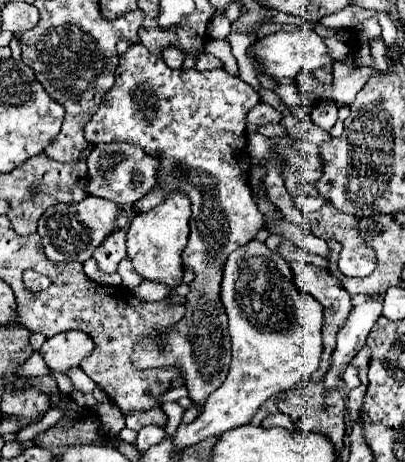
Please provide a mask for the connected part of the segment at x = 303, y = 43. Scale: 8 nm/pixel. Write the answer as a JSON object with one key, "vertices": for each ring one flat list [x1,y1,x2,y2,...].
{"vertices":[[301,25,293,31,281,29,277,33,263,37,255,47,251,47,251,55,263,65,265,73,273,75,275,79,289,79,289,77,295,77,299,71,317,71,333,63,333,57,329,47,325,45,325,39,317,35,313,29,307,29,307,25]]}

